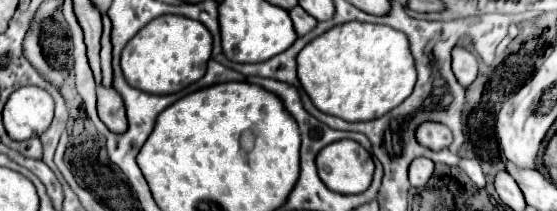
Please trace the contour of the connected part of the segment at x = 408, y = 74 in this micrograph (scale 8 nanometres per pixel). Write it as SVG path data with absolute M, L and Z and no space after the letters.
M365 22L335 26L309 42L297 54L297 76L321 112L347 122L367 122L389 114L413 92L417 82L415 60L409 54L405 34L389 26Z

